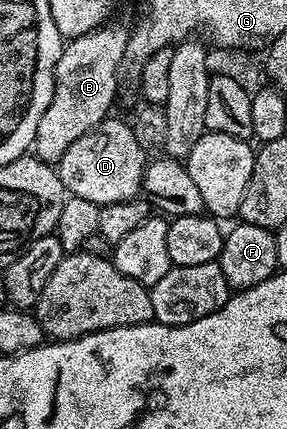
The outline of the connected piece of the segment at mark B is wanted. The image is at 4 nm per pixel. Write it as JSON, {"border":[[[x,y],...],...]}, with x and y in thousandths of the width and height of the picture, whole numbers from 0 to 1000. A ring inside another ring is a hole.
{"border":[[[404,47],[383,49],[348,70],[321,70],[272,89],[244,89],[216,105],[213,128],[185,161],[185,231],[136,280],[129,315],[108,350],[125,366],[192,382],[317,298],[362,275],[383,273],[380,256],[411,235],[408,161],[429,140],[429,112],[443,112],[453,72],[432,70]]]}

